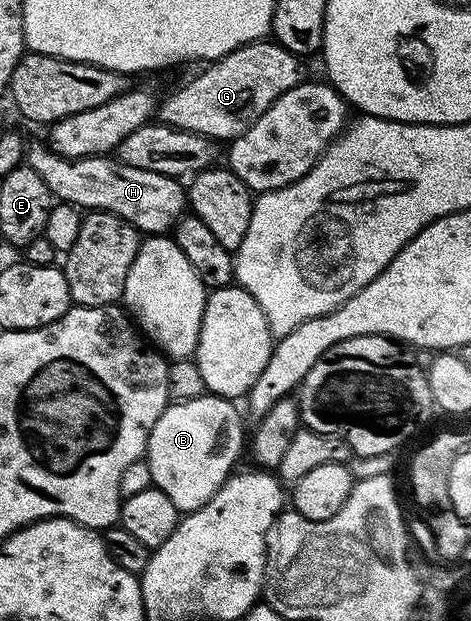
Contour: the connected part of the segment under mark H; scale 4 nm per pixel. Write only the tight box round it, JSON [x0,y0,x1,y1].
[26,143,188,236]

